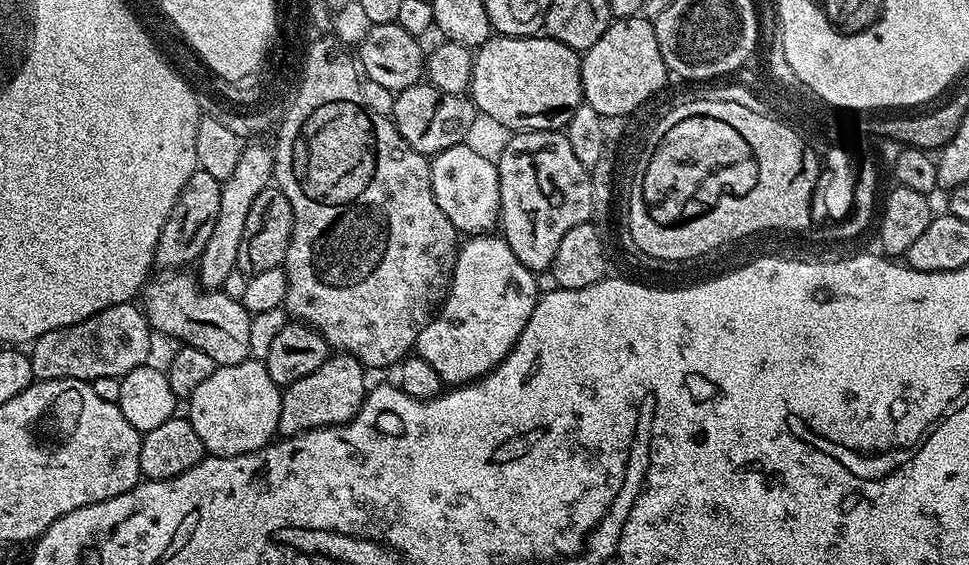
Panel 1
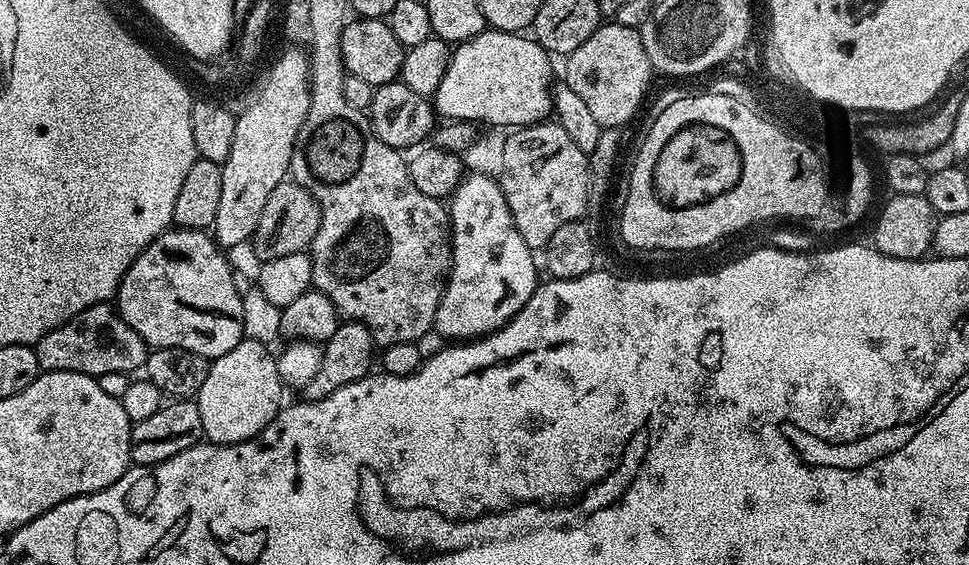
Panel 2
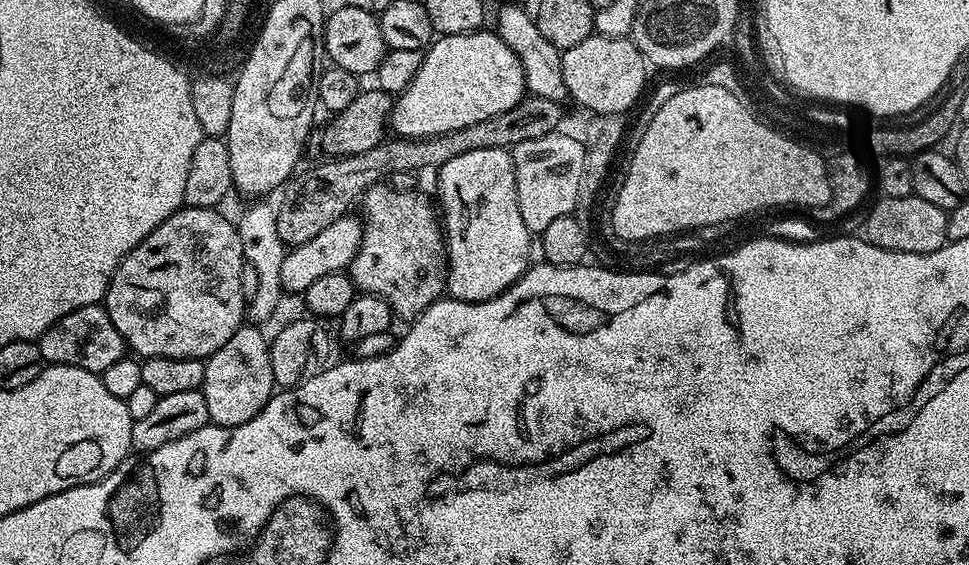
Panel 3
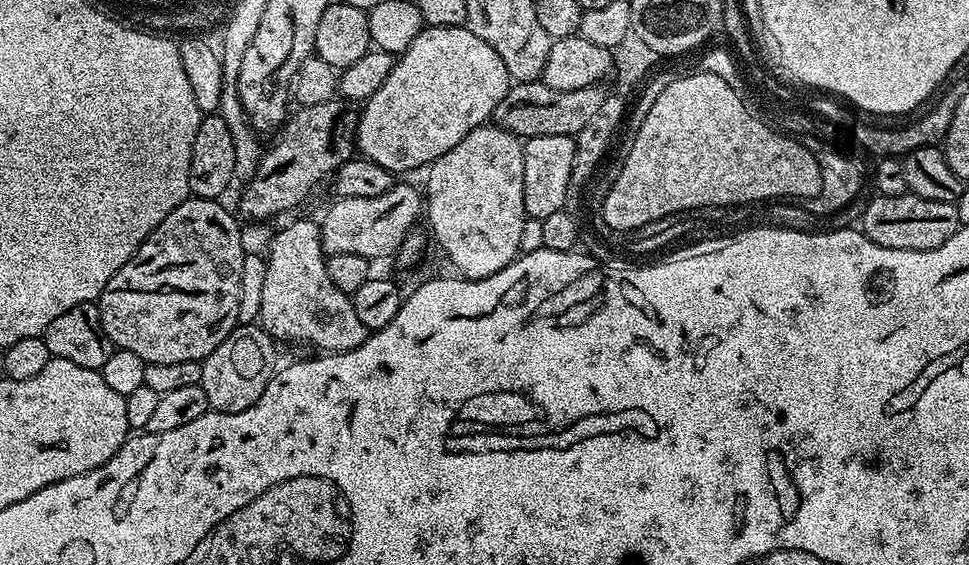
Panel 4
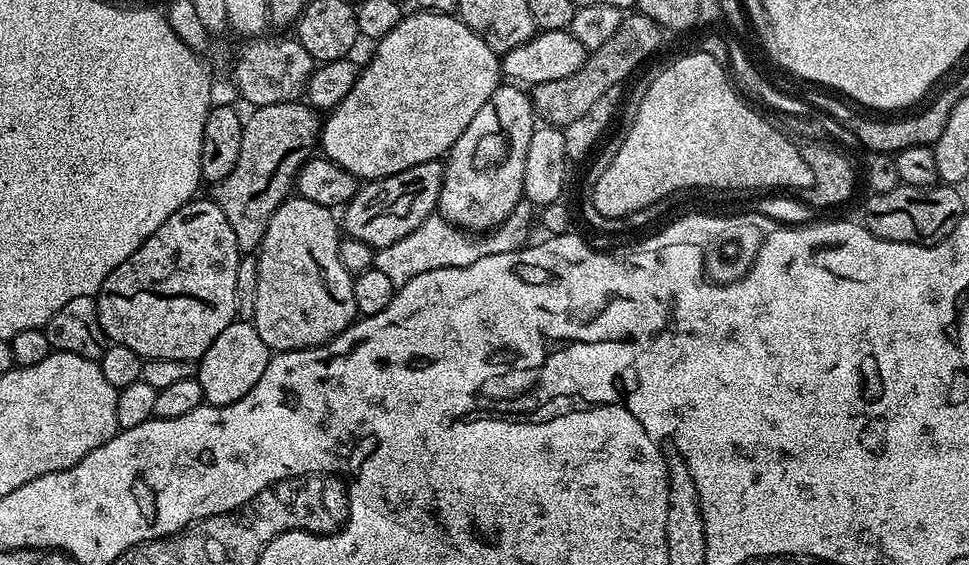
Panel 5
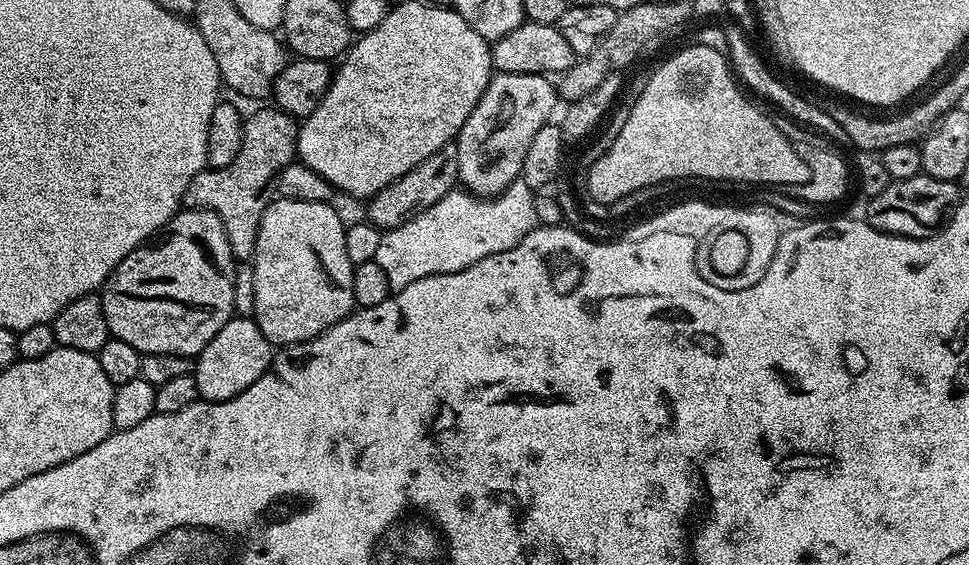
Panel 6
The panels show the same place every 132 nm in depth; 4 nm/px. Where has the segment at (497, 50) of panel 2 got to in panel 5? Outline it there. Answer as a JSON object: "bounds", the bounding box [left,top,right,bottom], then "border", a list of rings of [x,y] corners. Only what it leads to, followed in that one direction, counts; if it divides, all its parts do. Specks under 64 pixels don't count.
{"bounds":[318,10,502,182],"border":[[[416,10],[413,13],[413,16],[405,15],[398,22],[398,26],[394,26],[394,30],[390,30],[390,34],[386,34],[378,41],[372,61],[368,65],[366,63],[363,65],[361,74],[354,82],[350,94],[346,94],[346,98],[342,98],[342,102],[338,102],[338,106],[327,113],[328,120],[326,116],[322,124],[318,144],[323,155],[364,182],[381,180],[387,176],[397,176],[402,170],[410,170],[410,166],[418,166],[422,162],[430,162],[431,160],[440,160],[441,157],[452,151],[454,142],[458,142],[458,138],[462,138],[462,130],[466,130],[466,126],[470,126],[474,114],[478,114],[478,110],[482,110],[486,98],[490,98],[490,94],[494,94],[494,90],[502,83],[501,57],[492,52],[490,46],[486,46],[486,42],[482,42],[482,38],[478,34],[474,34],[474,30],[467,28],[463,20],[452,14],[443,16],[437,12],[423,10]]]}

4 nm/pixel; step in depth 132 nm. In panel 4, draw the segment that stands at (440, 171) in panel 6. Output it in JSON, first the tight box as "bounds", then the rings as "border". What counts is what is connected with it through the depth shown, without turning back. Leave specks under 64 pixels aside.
{"bounds":[319,183,422,262],"border":[[[393,183],[386,194],[374,194],[374,198],[333,199],[324,220],[319,221],[320,244],[328,256],[334,254],[362,254],[369,262],[379,256],[399,253],[401,242],[417,227],[416,219],[422,216],[422,192],[412,184]]]}

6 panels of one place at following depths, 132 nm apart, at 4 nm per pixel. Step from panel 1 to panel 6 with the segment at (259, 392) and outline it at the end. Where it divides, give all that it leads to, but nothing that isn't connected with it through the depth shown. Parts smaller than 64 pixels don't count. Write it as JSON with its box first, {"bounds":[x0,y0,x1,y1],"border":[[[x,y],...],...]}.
{"bounds":[194,316,274,402],"border":[[[236,316],[210,338],[199,356],[194,360],[194,375],[198,382],[200,400],[204,402],[219,402],[229,400],[242,390],[254,386],[262,374],[269,371],[274,359],[274,346],[262,334],[255,319]]]}

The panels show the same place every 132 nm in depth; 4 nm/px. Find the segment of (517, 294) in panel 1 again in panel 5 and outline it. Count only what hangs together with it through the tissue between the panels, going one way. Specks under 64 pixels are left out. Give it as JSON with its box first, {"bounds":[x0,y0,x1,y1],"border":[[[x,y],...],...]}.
{"bounds":[439,83,537,234],"border":[[[501,83],[447,153],[440,182],[439,215],[472,234],[488,234],[499,228],[523,197],[526,150],[530,150],[530,138],[537,126],[531,95],[515,83]]]}

